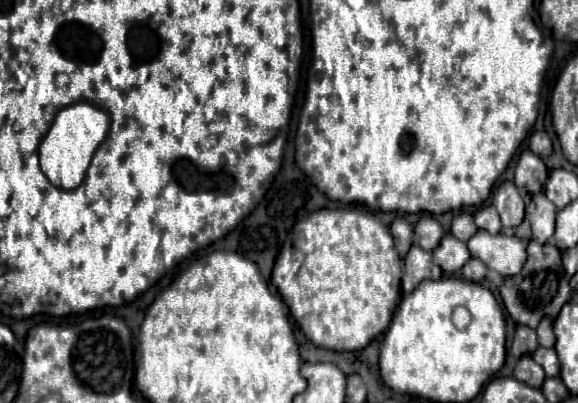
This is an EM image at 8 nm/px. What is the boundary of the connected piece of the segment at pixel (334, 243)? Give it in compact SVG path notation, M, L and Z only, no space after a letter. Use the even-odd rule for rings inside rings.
M323 208L310 212L295 223L275 261L271 280L291 316L315 346L339 352L361 350L387 330L401 300L401 258L393 246L389 228L370 211Z

